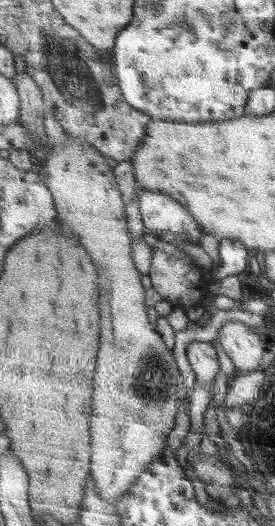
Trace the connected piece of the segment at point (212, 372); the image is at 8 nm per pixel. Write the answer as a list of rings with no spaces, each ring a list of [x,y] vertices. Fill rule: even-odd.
[[[193,341],[189,343],[187,355],[194,366],[200,385],[209,390],[220,375],[218,349],[212,342]]]

